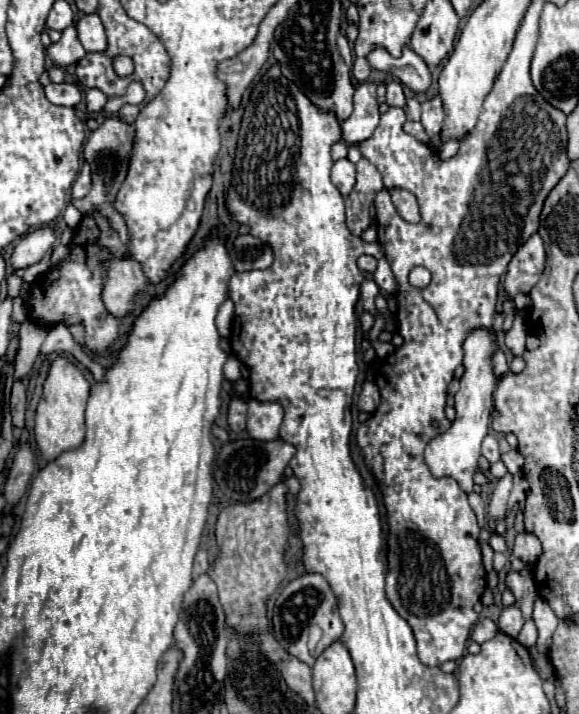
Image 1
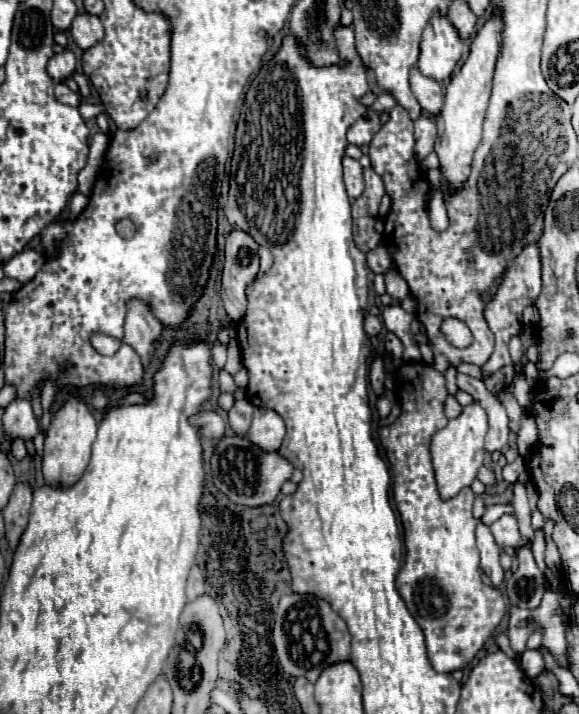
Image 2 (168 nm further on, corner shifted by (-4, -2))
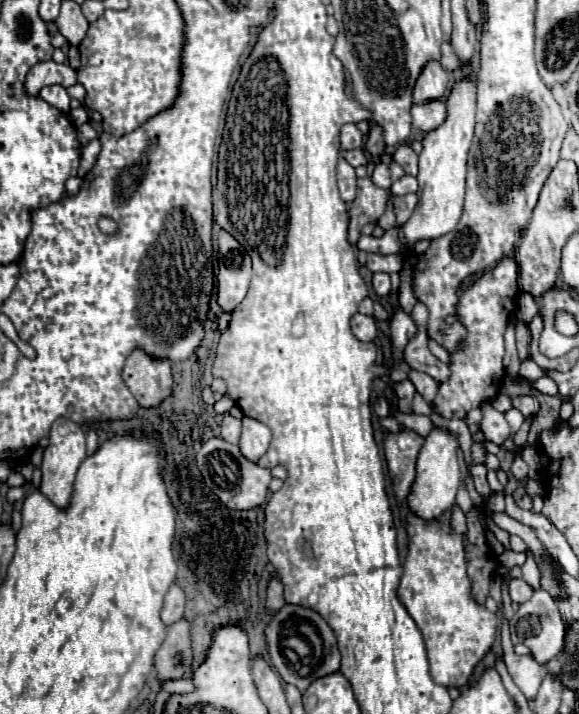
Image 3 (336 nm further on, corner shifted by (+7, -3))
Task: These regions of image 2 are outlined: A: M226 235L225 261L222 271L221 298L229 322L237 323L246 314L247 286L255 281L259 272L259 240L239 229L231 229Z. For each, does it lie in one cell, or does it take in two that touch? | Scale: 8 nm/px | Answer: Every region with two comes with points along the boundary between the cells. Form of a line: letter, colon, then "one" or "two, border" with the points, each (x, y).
A: one

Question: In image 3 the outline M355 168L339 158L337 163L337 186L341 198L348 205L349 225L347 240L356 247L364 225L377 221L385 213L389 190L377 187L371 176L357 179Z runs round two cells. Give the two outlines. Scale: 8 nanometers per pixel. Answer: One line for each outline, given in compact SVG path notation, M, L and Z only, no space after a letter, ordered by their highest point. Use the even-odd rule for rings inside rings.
M339 158L337 163L337 186L341 198L347 205L354 201L357 195L357 176L355 168L346 162L343 158Z
M371 176L357 179L357 195L348 205L349 225L347 240L356 247L364 225L377 221L385 213L389 190L377 187Z

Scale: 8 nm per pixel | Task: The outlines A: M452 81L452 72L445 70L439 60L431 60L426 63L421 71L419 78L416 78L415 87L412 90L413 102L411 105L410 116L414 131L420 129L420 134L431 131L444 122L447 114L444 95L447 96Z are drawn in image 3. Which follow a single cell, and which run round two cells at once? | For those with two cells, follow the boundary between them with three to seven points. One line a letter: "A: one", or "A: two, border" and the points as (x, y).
A: two, border (442, 98), (427, 101), (413, 102)

